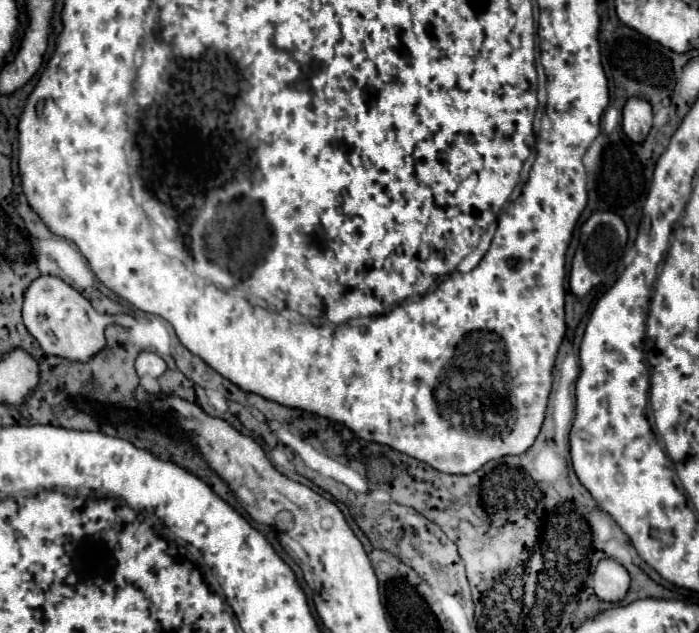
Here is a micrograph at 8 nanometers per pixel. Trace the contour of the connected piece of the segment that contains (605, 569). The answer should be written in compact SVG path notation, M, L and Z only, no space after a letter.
M603 559L595 569L593 589L603 603L619 603L629 591L629 573L613 559Z

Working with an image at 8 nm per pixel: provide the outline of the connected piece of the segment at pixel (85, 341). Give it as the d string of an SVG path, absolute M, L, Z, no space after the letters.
M39 277L29 285L23 305L23 323L47 355L89 361L105 349L103 329L109 325L107 315L99 315L79 291L59 277Z

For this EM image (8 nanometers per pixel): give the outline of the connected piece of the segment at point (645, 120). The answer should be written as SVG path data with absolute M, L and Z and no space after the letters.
M641 97L627 99L623 107L623 131L631 141L643 143L651 129L651 121L653 113L647 101L641 101Z

